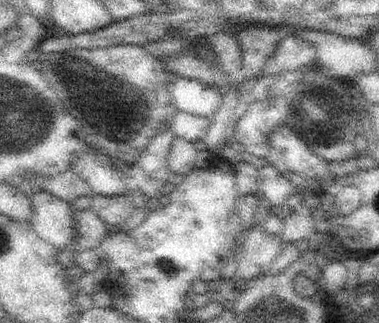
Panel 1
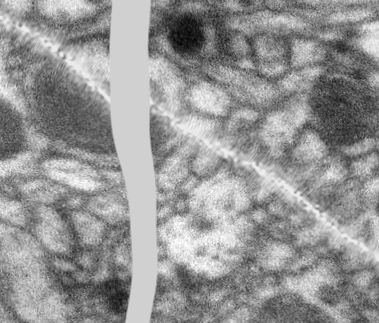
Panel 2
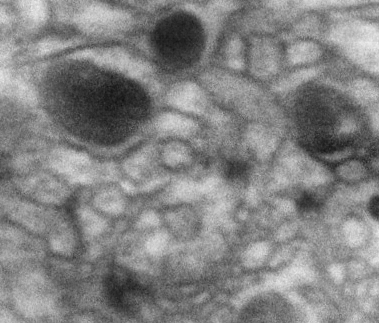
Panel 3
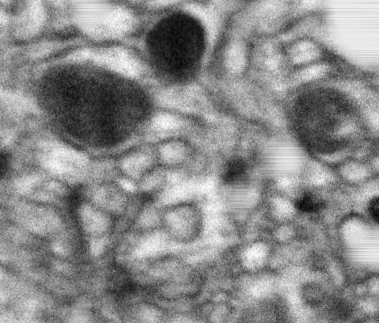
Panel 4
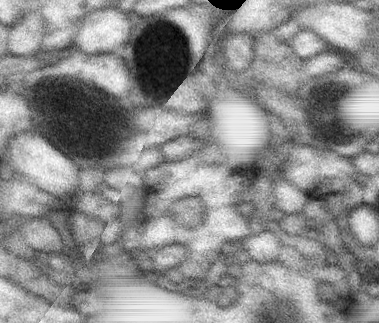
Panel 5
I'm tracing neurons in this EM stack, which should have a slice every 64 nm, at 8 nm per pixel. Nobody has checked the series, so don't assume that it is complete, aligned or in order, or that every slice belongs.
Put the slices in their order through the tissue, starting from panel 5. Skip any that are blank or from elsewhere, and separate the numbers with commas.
5, 4, 3, 2, 1

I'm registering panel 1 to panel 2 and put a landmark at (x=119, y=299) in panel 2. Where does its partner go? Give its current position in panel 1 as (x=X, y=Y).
(x=121, y=289)

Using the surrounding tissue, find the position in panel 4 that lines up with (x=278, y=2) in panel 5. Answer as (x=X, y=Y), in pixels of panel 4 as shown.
(x=277, y=10)

